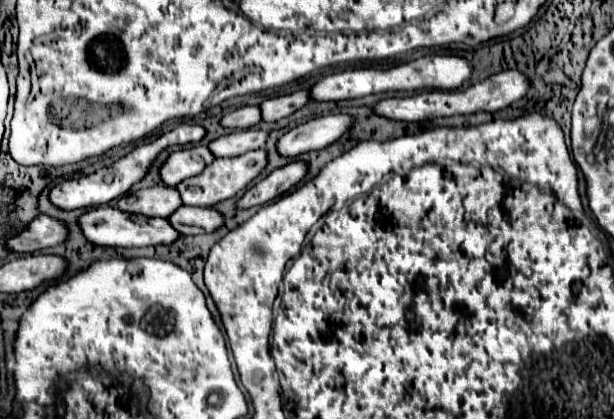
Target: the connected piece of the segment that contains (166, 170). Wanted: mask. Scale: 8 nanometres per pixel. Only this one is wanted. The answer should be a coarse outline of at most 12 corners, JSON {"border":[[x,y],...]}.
{"border":[[205,146],[175,150],[161,164],[165,186],[215,160]]}

